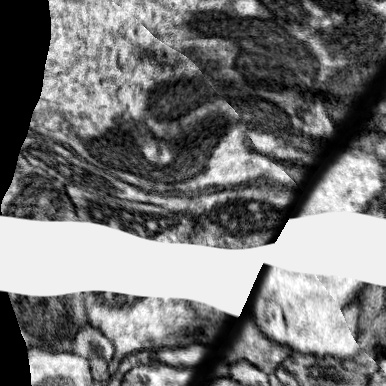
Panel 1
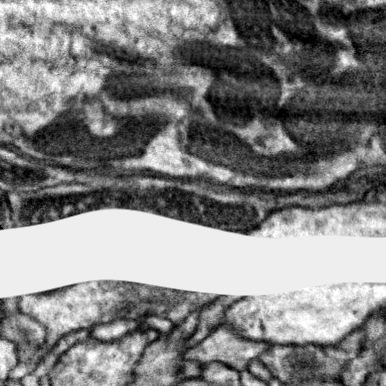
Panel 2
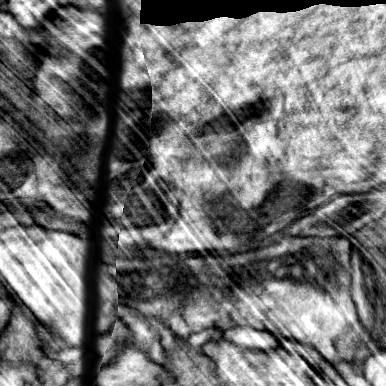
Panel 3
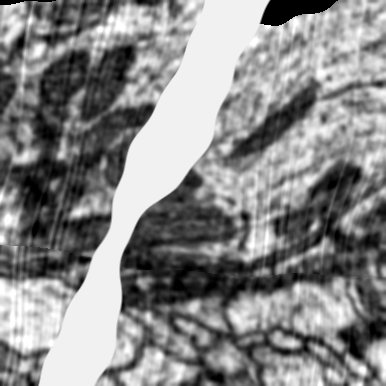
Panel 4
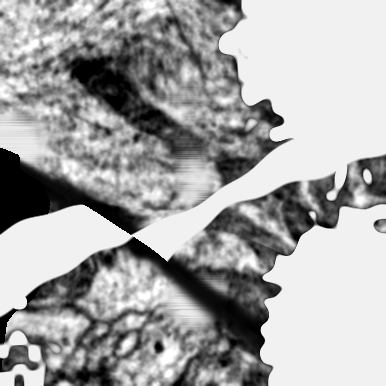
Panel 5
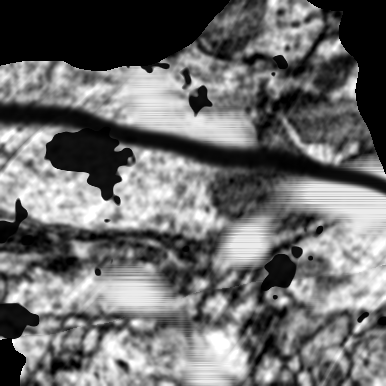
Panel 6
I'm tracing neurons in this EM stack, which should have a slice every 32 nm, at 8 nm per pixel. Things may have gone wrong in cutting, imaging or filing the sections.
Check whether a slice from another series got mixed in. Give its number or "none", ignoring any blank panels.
none

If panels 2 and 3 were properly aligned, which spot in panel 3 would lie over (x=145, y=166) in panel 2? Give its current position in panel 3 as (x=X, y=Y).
(x=211, y=245)

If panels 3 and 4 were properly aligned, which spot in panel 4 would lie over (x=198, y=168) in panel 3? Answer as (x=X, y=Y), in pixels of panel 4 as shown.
(x=250, y=182)

